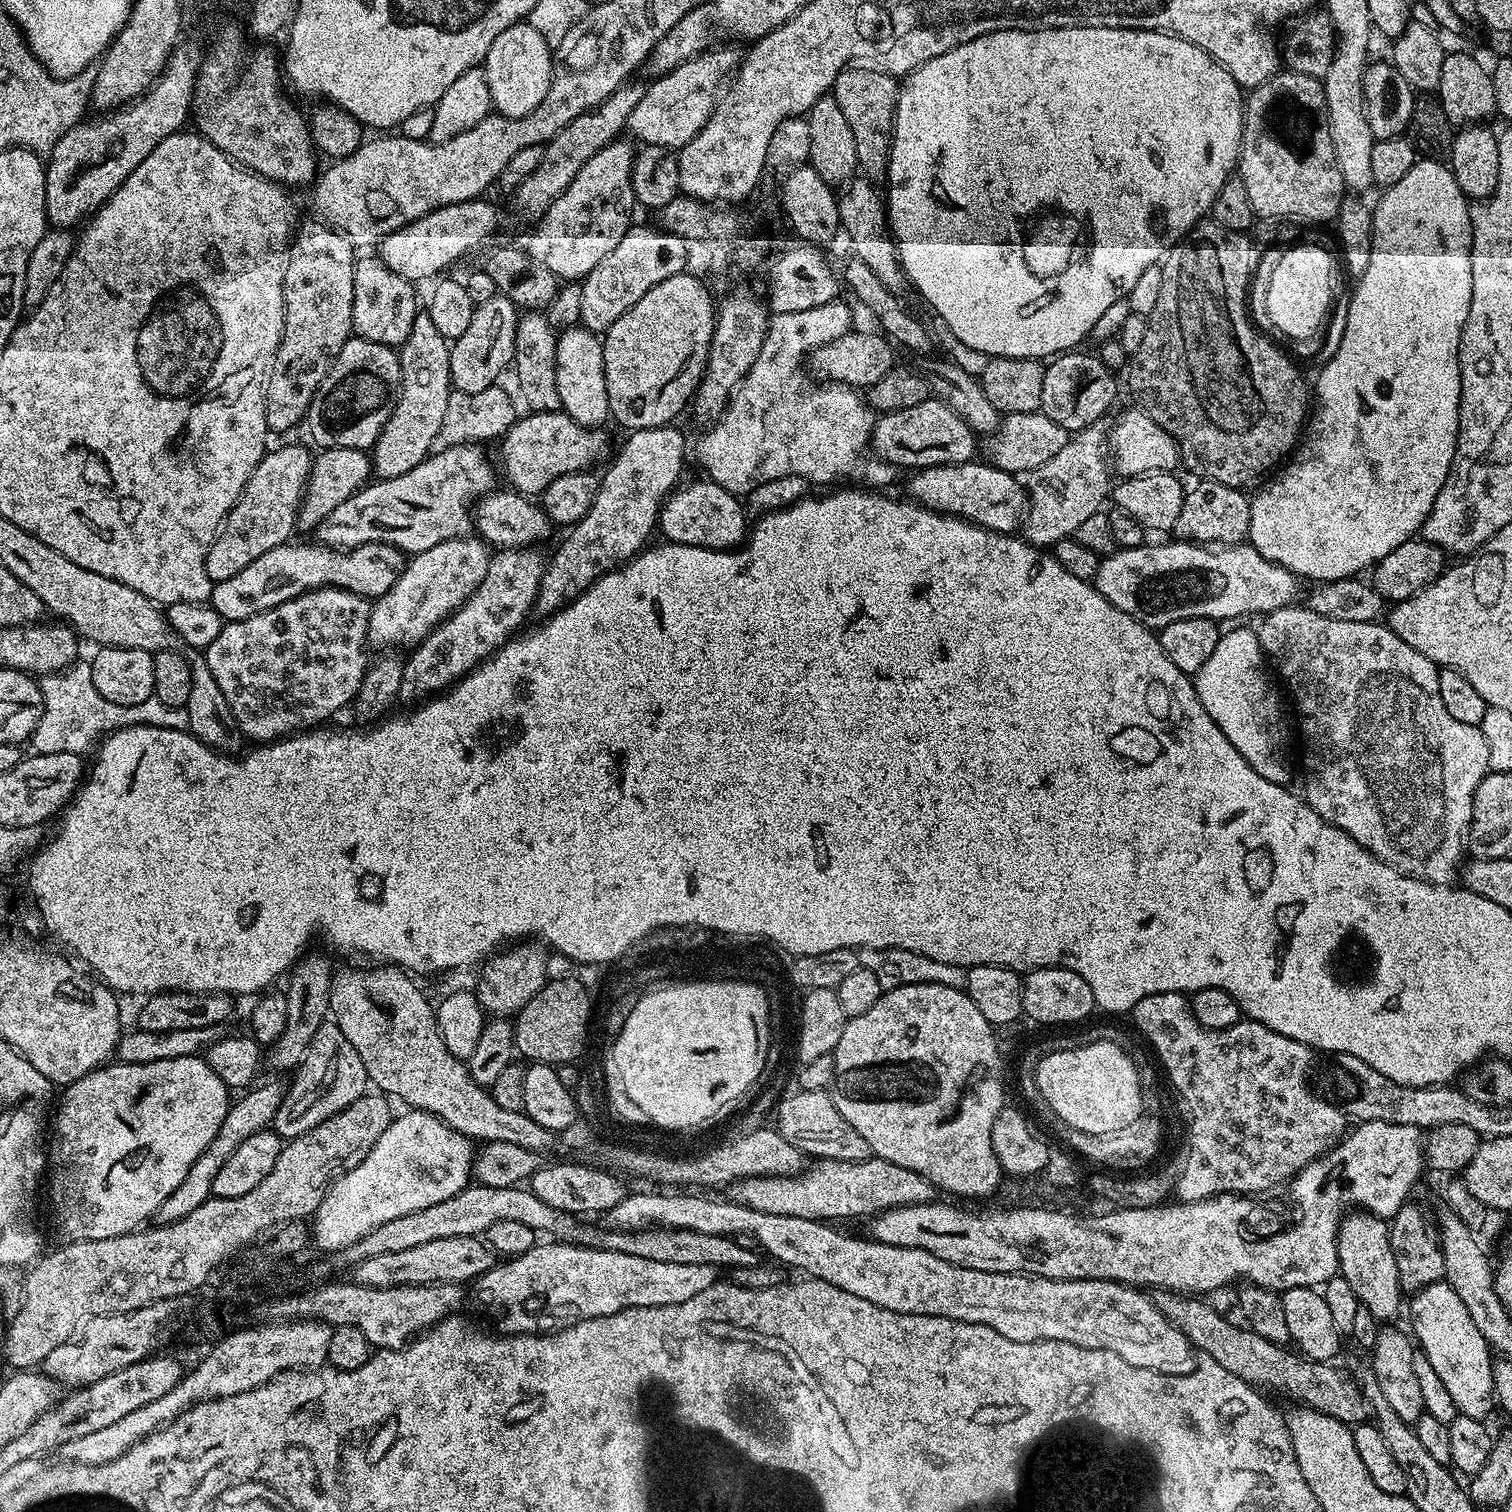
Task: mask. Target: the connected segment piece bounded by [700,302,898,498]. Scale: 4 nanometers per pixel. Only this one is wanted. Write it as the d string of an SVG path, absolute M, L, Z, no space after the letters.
M840 303L814 306L814 310L798 310L794 314L777 312L769 319L768 333L754 366L750 366L750 370L732 393L727 408L713 423L717 424L700 440L700 460L708 471L705 472L707 479L722 486L722 490L744 498L763 483L773 482L776 478L787 475L801 476L813 485L847 482L869 490L888 490L895 482L898 475L896 465L880 459L870 451L872 431L878 416L862 395L861 389L851 384L835 382L809 384L804 377L810 353L844 336L853 327L851 310Z

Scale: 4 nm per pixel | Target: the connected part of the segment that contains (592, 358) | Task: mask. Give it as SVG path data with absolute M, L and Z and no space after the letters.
M577 326L567 328L557 335L555 354L555 374L557 375L558 394L561 409L567 413L572 420L580 425L591 428L601 427L604 420L608 420L609 398L606 394L604 347L603 341L597 333L589 331L588 328Z

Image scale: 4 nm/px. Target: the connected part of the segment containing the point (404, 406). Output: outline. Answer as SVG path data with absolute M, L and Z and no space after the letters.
M417 311L410 338L399 345L400 397L392 411L392 417L378 434L370 449L372 470L376 480L398 478L406 470L414 470L427 460L433 451L432 443L442 430L442 418L446 418L446 402L453 392L450 378L450 341L434 326L434 318L427 311Z

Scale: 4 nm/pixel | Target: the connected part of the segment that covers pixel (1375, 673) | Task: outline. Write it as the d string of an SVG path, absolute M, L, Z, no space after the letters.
M1297 606L1279 608L1278 610L1267 613L1267 615L1261 619L1264 621L1261 622L1260 628L1258 627L1258 635L1260 638L1260 648L1271 663L1272 660L1276 663L1276 668L1280 671L1281 678L1288 683L1288 688L1292 691L1292 700L1296 703L1296 712L1300 715L1300 732L1304 735L1304 768L1308 771L1308 777L1304 780L1302 799L1326 822L1330 822L1336 828L1340 828L1346 834L1350 834L1350 838L1354 838L1354 842L1358 842L1363 848L1370 850L1370 854L1374 854L1382 862L1391 864L1393 868L1397 868L1402 874L1413 876L1419 880L1425 880L1431 884L1451 885L1453 881L1455 881L1452 880L1455 876L1457 879L1458 869L1462 864L1460 855L1462 855L1463 852L1466 852L1466 844L1464 848L1464 836L1466 840L1466 833L1469 831L1472 822L1472 799L1476 793L1476 788L1484 781L1485 776L1487 776L1490 771L1488 767L1490 749L1488 748L1488 743L1484 737L1483 727L1476 727L1474 725L1467 725L1464 722L1458 722L1458 720L1446 710L1446 706L1443 705L1442 698L1439 696L1439 676L1441 669L1434 662L1430 662L1430 658L1426 658L1426 654L1418 654L1418 650L1414 650L1414 646L1406 646L1406 642L1402 642L1402 638L1398 638L1398 634L1394 634L1383 623L1373 622L1367 624L1366 622L1338 622L1335 618L1322 618L1322 614L1318 614L1313 608L1307 606L1301 606L1301 608L1296 607Z

